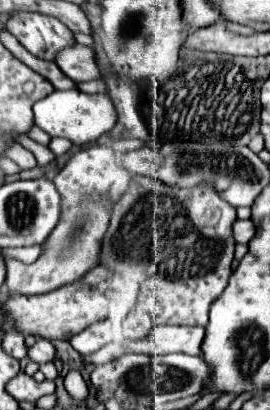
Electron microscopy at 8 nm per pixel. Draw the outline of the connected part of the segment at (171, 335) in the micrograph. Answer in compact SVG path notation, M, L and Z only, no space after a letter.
M157 326L145 340L129 342L129 352L141 352L149 356L183 352L191 356L201 356L203 338L205 328L201 326Z

